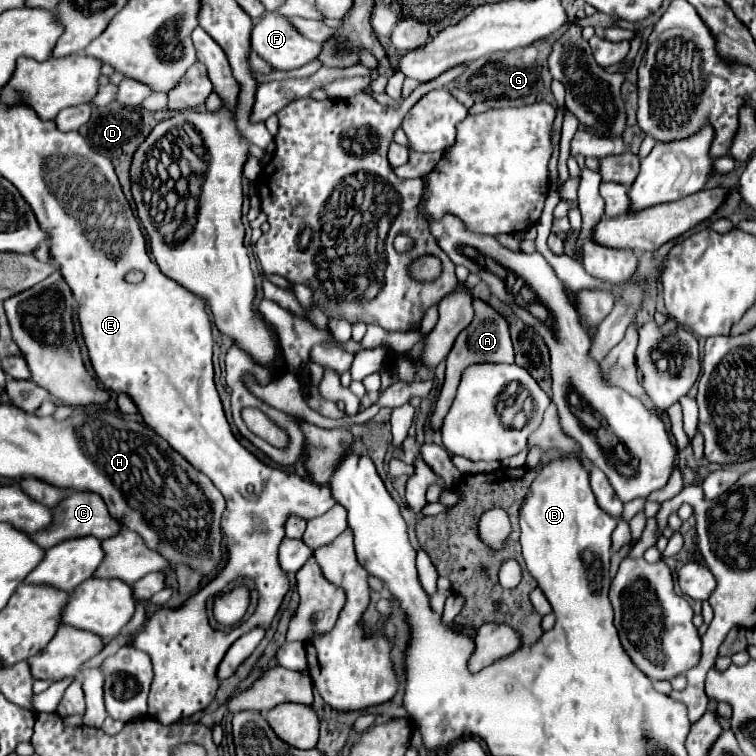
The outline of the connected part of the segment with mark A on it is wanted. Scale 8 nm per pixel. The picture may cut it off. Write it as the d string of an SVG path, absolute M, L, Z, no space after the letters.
M475 299L473 301L473 307L475 307L475 319L469 323L467 329L463 329L447 357L447 373L445 373L445 383L441 387L441 395L439 395L439 401L437 401L437 409L431 417L431 423L435 427L441 427L441 421L445 417L445 413L449 411L449 405L455 397L455 391L457 391L457 385L459 385L459 379L461 379L461 373L465 367L469 367L471 363L513 363L515 357L513 357L513 343L511 343L511 337L509 337L509 323L503 315L499 315L489 303L481 301L481 299Z

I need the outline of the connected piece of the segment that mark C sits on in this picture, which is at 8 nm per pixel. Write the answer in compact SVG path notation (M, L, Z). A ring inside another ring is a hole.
M75 491L69 497L65 497L65 501L61 501L61 505L55 507L53 511L53 523L43 529L41 533L31 535L43 549L49 549L65 539L73 539L73 537L81 537L81 535L93 535L101 541L117 535L121 531L121 521L111 517L111 513L107 511L107 505L103 503L103 499L97 493L91 491Z

